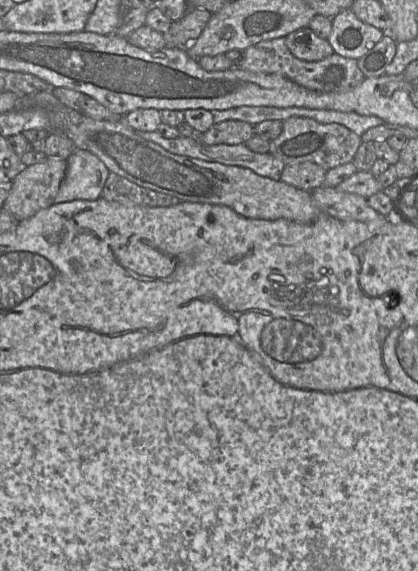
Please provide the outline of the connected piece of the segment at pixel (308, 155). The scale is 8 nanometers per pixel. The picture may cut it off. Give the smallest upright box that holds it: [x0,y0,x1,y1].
[269,117,362,170]

